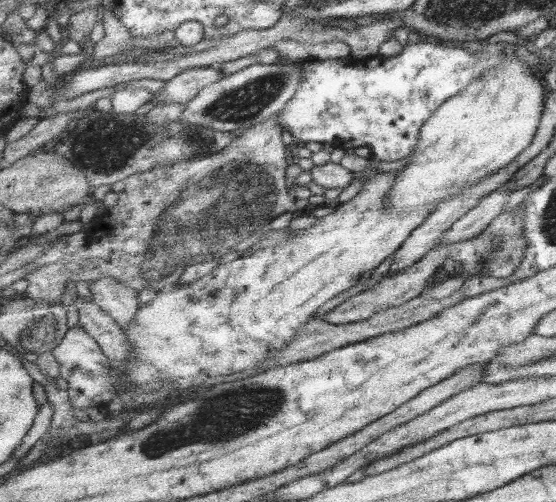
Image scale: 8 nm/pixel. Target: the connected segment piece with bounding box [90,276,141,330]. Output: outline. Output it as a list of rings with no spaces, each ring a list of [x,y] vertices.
[[[114,276],[95,279],[90,288],[92,300],[113,316],[123,330],[129,329],[129,322],[133,321],[141,305],[138,289],[123,284]]]

